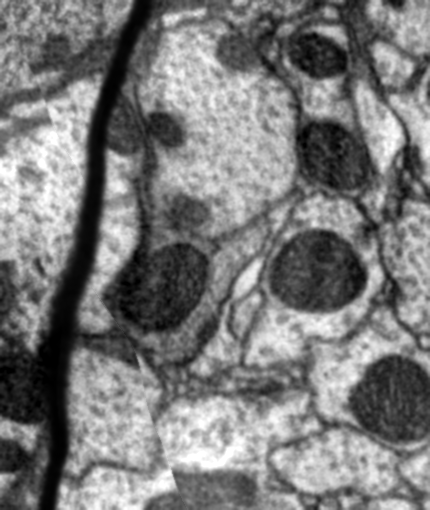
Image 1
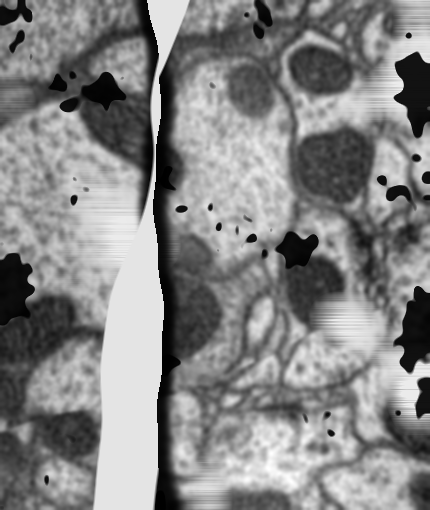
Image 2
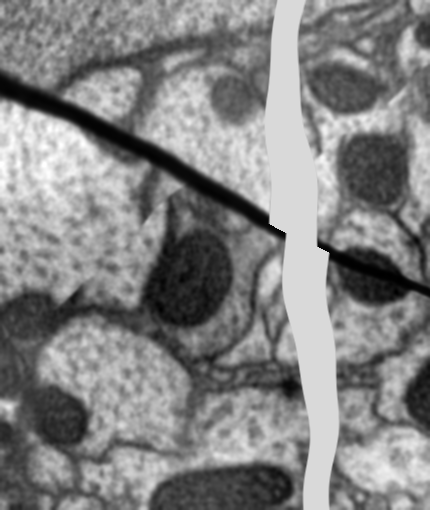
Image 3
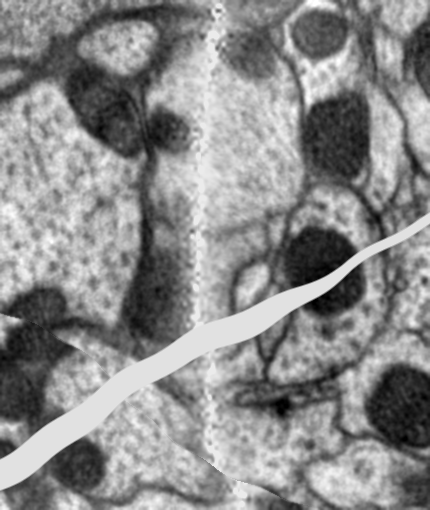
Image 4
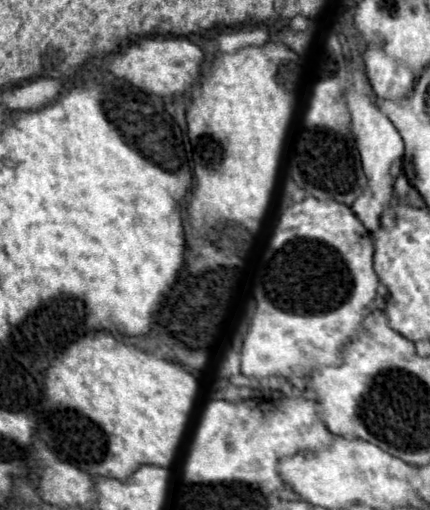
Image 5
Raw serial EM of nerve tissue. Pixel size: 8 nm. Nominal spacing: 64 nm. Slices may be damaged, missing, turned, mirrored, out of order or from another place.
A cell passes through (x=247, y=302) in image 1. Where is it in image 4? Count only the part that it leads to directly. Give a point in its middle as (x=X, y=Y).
(x=271, y=335)

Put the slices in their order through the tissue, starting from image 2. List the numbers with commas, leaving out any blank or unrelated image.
2, 4, 3, 5, 1

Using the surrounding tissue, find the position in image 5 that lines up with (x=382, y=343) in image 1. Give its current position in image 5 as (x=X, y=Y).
(x=378, y=351)

